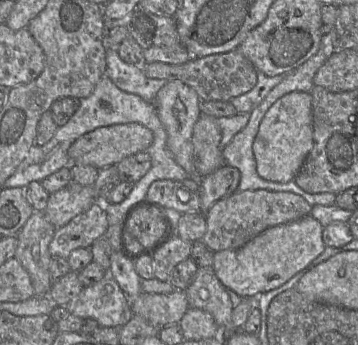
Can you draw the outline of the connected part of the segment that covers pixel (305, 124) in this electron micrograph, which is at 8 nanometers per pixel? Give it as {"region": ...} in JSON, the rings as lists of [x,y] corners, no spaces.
{"region":[[[291,92],[279,98],[266,112],[252,144],[256,171],[270,182],[293,181],[313,148],[312,97],[309,93]]]}

